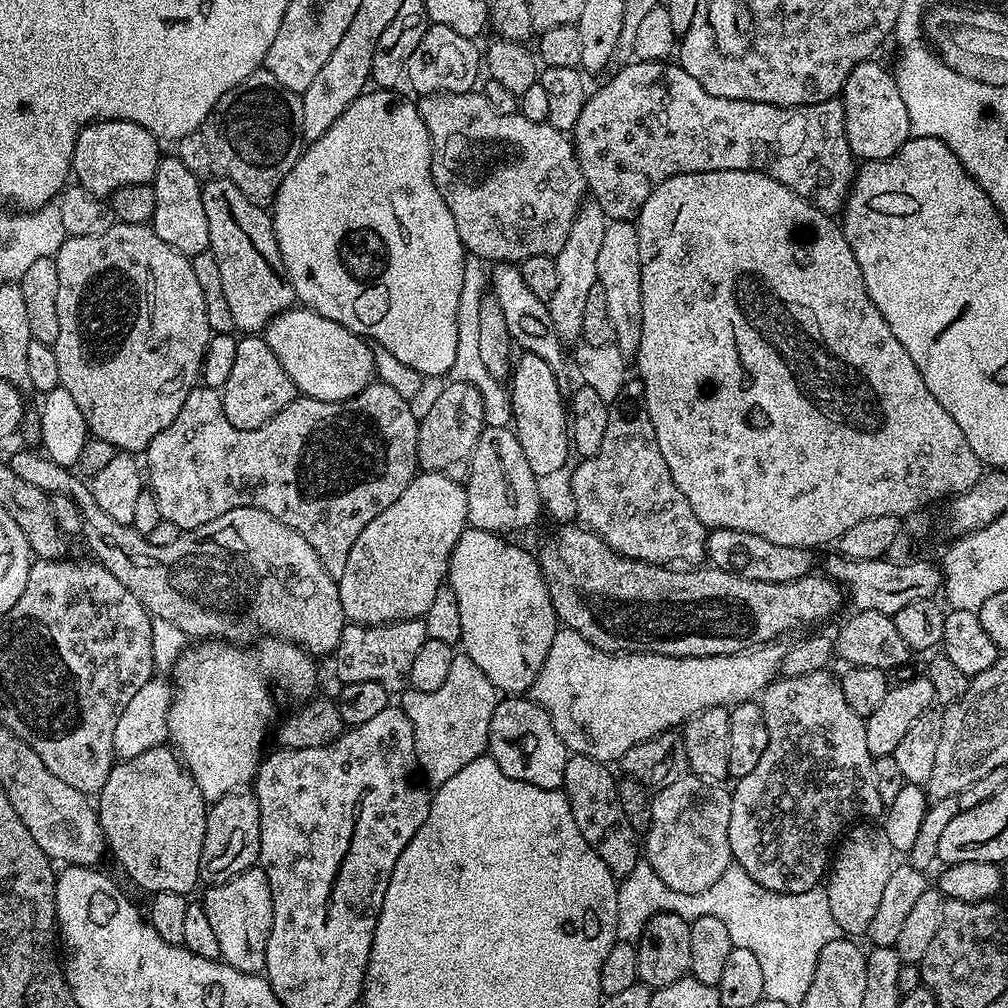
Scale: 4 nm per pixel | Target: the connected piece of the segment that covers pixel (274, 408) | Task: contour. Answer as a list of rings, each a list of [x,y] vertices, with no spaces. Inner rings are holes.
[[[244,334],[237,339],[234,367],[230,370],[230,378],[222,386],[222,399],[226,418],[235,428],[249,432],[261,428],[274,414],[278,414],[298,393],[290,374],[282,370],[282,362],[270,350],[270,346],[260,334]]]

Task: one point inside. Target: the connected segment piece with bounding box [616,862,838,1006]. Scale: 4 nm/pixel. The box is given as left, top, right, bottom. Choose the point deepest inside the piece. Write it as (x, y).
(786, 932)

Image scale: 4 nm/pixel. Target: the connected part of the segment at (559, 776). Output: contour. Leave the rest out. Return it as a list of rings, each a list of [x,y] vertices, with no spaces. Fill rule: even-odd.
[[[504,698],[494,710],[488,735],[488,752],[511,780],[521,780],[539,788],[563,789],[568,747],[557,734],[547,710],[530,698]]]

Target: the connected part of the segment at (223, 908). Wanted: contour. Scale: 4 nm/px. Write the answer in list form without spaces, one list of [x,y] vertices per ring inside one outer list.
[[[253,866],[225,884],[214,884],[203,890],[202,907],[210,922],[210,930],[214,930],[217,953],[224,963],[243,972],[263,973],[272,929],[272,895],[264,869]]]

